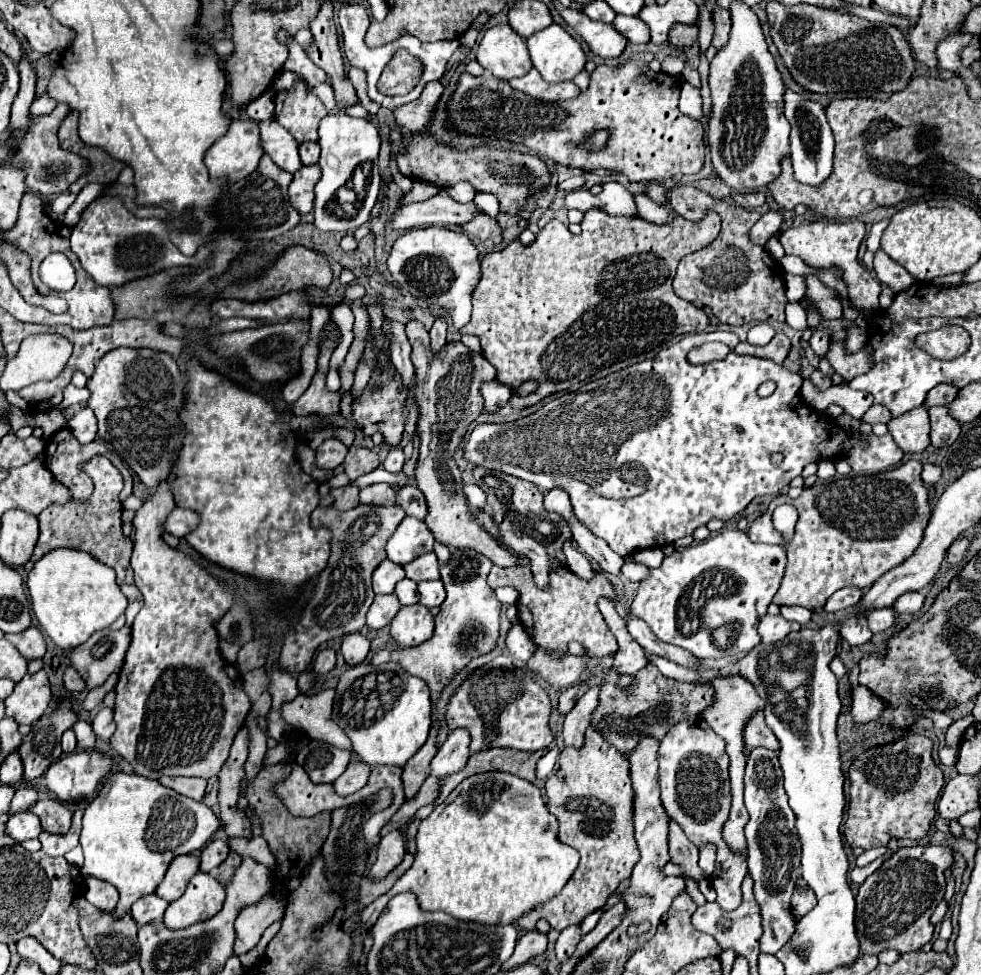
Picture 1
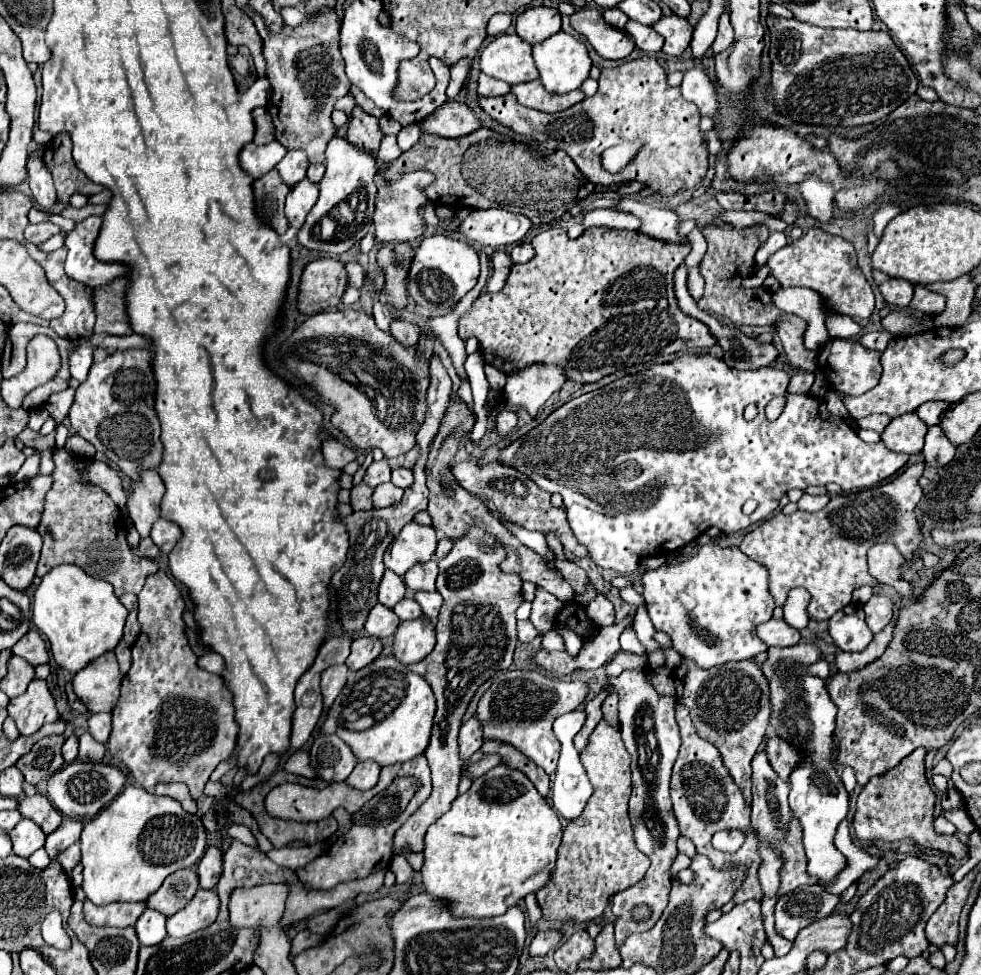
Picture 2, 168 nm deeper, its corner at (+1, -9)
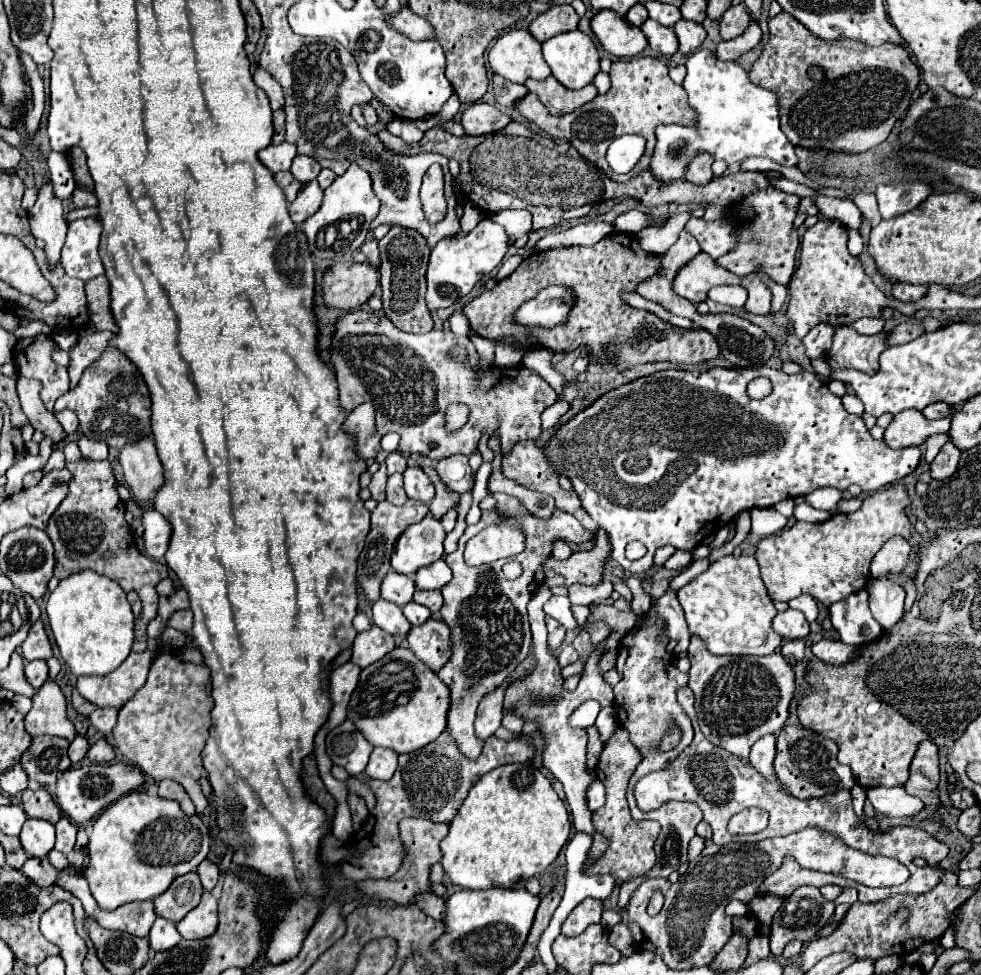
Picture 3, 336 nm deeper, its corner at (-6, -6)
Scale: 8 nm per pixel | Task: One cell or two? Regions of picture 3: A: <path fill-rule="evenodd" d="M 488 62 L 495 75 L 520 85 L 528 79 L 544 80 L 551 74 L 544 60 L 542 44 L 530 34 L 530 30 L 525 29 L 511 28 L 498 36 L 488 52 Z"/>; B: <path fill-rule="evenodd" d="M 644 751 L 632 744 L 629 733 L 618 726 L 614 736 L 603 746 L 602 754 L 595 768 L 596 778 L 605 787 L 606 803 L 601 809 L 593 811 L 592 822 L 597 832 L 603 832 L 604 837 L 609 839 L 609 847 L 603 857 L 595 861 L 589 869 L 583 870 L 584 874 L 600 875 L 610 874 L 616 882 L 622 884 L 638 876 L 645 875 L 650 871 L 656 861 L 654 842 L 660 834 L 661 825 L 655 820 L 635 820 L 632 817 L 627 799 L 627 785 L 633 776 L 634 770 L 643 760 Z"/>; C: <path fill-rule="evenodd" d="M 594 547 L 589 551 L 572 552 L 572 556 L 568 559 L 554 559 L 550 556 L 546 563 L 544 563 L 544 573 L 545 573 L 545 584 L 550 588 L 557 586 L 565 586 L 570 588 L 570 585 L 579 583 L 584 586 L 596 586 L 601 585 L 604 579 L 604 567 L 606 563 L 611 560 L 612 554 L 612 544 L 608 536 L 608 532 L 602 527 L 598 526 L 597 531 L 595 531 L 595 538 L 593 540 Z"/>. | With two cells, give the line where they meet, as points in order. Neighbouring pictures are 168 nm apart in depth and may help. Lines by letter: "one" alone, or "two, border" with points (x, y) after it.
A: one
B: one
C: one

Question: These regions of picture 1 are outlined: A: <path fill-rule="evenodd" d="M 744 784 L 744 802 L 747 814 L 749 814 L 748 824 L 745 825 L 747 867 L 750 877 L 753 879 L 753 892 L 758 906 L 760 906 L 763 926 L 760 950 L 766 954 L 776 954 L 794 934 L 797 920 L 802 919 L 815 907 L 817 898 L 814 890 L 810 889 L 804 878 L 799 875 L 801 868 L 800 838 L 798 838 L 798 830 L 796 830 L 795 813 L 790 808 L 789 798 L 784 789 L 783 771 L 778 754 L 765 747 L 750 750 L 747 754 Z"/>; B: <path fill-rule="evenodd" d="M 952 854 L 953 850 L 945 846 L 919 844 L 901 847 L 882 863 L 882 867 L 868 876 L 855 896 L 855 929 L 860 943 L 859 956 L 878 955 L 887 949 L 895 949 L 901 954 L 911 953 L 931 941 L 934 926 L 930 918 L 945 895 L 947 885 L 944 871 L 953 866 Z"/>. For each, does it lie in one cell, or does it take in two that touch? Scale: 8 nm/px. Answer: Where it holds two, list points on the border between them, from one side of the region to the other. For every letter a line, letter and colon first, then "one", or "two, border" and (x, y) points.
A: two, border (798, 873), (789, 898), (790, 908), (796, 920)
B: one

